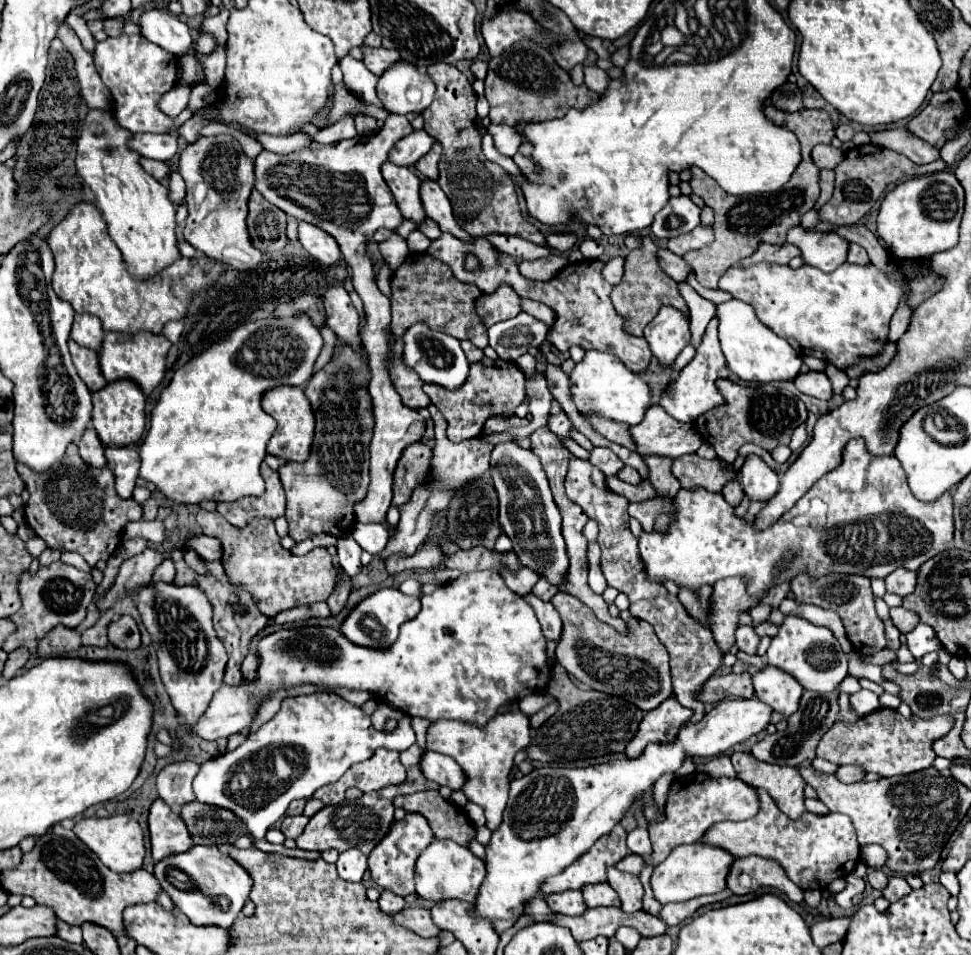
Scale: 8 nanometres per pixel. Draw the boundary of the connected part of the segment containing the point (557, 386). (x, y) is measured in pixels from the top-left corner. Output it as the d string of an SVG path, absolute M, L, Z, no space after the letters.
M547 365L545 377L547 377L547 385L549 385L551 395L559 401L561 409L563 409L563 411L567 413L567 417L573 421L573 425L577 427L577 431L581 431L587 439L591 439L593 445L603 445L603 447L613 449L615 443L611 443L611 441L607 441L603 435L595 433L595 431L591 429L591 425L579 415L579 411L577 411L577 407L575 407L575 401L571 399L569 377L561 371L561 367L557 367L557 365Z

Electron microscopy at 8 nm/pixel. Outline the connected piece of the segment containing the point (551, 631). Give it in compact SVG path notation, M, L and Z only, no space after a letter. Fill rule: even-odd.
M527 593L523 599L535 609L537 619L539 619L539 623L543 627L543 635L547 639L557 641L559 635L561 635L561 619L559 619L557 609L551 603L545 603L545 601L537 599L537 595L533 595L533 593Z

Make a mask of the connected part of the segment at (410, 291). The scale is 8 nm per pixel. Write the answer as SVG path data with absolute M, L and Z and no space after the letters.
M425 253L409 255L391 277L391 333L399 337L405 331L405 327L411 327L417 321L425 321L435 331L447 333L459 341L469 339L475 347L485 349L487 327L477 317L473 305L479 295L481 291L475 285L457 281L445 263Z

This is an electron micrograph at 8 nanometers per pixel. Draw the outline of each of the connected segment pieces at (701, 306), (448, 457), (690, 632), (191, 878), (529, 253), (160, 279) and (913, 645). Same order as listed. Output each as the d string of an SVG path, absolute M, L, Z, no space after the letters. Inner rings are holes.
M679 283L679 289L681 289L681 295L689 307L689 319L691 319L691 333L693 333L693 339L691 339L691 345L699 345L701 343L701 337L705 333L705 327L707 323L711 321L711 317L715 315L715 303L703 299L697 291L693 291L687 283Z
M433 403L427 409L431 413L431 419L435 421L435 447L433 447L433 463L429 465L429 479L425 479L425 483L417 485L417 491L413 491L409 501L399 507L401 521L397 525L397 533L391 537L385 551L379 555L381 559L387 559L389 555L395 555L395 553L413 555L415 549L427 539L427 535L433 527L433 515L447 509L449 499L453 499L453 491L457 487L461 487L469 477L481 477L489 469L489 453L491 453L493 445L483 443L479 439L469 439L465 443L449 441L445 435L447 421L441 415L441 411L437 411L437 407L433 407Z
M571 455L569 471L565 477L565 489L567 489L567 497L571 501L579 503L591 519L597 519L597 523L599 523L597 541L601 547L601 569L603 569L607 583L611 587L619 589L621 593L629 595L629 601L631 601L629 611L637 619L643 619L655 627L657 637L661 639L661 643L667 647L667 651L671 655L673 693L683 707L693 709L691 721L699 721L705 713L705 705L699 703L697 691L701 691L701 683L705 683L705 679L709 679L723 663L723 655L717 651L713 633L707 627L693 621L687 615L687 611L683 609L683 605L679 603L679 599L669 595L663 585L651 583L647 579L643 563L639 559L637 539L633 537L629 523L627 523L629 501L623 495L617 495L615 491L611 491L607 487L603 471L597 471L597 467L593 467L589 461L583 461L583 459Z
M193 845L181 855L167 855L165 859L155 863L153 875L169 893L175 907L181 909L195 925L231 927L245 901L249 899L249 891L253 885L253 879L239 863L227 857L221 849L203 845ZM217 897L223 897L225 901L219 903Z
M487 233L487 240L499 251L513 256L515 259L535 260L547 257L552 250L548 246L540 246L520 237L507 237L498 233Z
M77 203L71 207L69 213L51 229L47 243L55 257L53 291L63 301L69 301L77 313L97 315L105 331L135 333L139 329L147 329L161 333L167 321L179 321L185 317L193 295L213 285L223 273L223 265L217 261L209 271L205 271L201 261L207 257L197 255L191 259L177 257L153 279L133 279L125 267L121 251L107 233L107 223L93 203Z
M919 623L905 637L907 637L907 647L909 647L909 651L913 653L915 659L921 659L929 651L939 651L941 649L941 641L937 639L935 631L925 623Z

